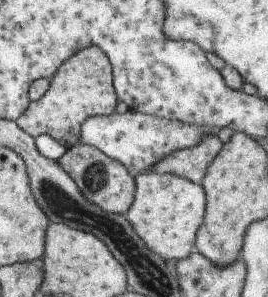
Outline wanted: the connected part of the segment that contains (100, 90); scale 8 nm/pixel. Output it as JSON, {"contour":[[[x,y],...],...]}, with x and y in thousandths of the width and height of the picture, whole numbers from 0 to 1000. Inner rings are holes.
{"contour":[[[351,148],[284,172],[187,269],[179,310],[149,337],[119,337],[104,370],[60,407],[82,438],[131,468],[187,455],[250,498],[272,495],[295,478],[310,404],[410,384],[444,340],[425,300],[410,195]]]}

